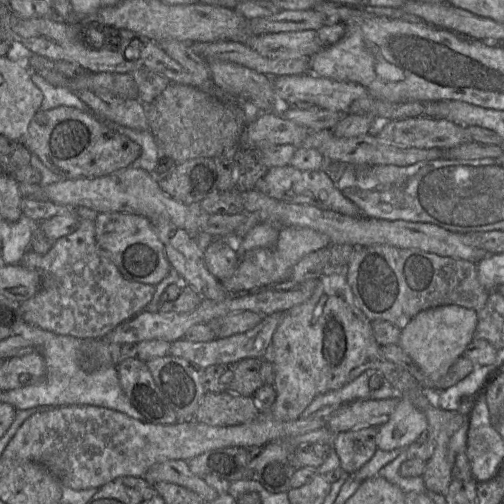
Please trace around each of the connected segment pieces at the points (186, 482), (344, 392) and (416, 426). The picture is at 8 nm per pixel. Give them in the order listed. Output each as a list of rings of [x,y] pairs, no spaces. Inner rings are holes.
[[[169,460],[153,465],[144,475],[148,483],[169,482],[185,487],[202,496],[206,501],[215,500],[219,493],[210,487],[204,478],[193,474],[184,460]]]
[[[368,369],[362,372],[351,382],[339,389],[317,395],[302,412],[302,417],[308,417],[312,413],[326,406],[342,405],[355,400],[369,399],[369,378],[377,370]]]
[[[399,397],[399,403],[390,419],[378,427],[377,447],[384,451],[407,448],[424,432],[428,422],[425,414],[406,397]]]

